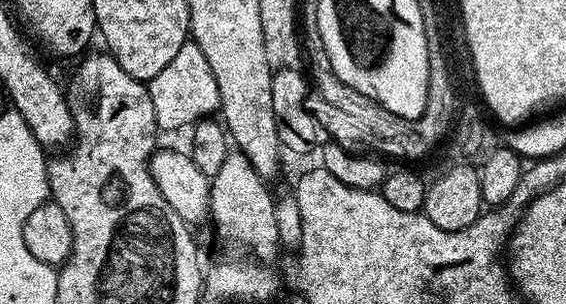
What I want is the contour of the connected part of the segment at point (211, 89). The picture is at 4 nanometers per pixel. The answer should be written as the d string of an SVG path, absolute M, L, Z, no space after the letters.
M191 39L184 42L177 56L166 65L157 77L148 81L148 92L154 106L157 128L161 132L182 126L193 126L202 115L213 113L219 108L220 93L213 70L206 61L202 49Z

